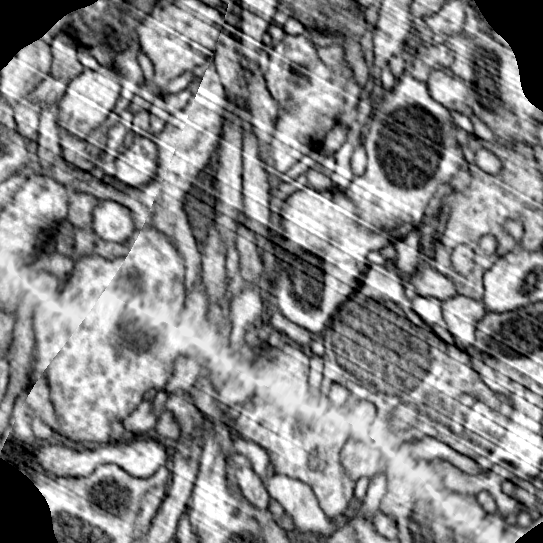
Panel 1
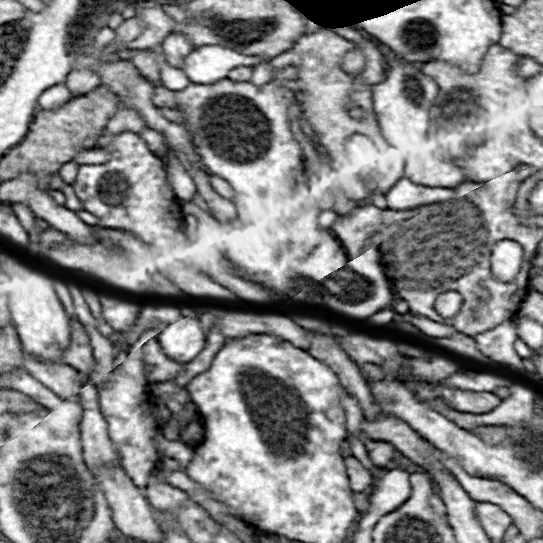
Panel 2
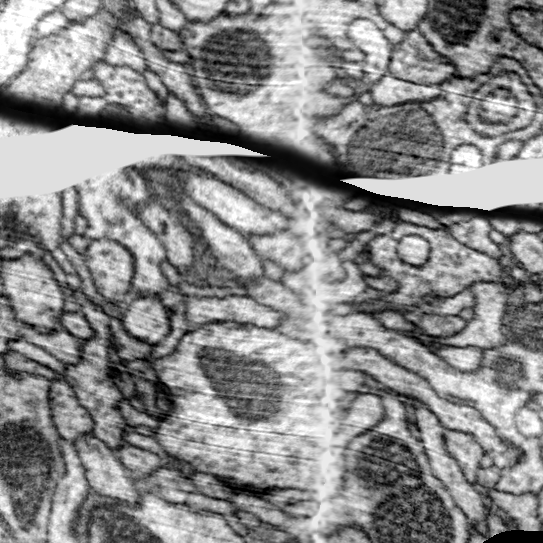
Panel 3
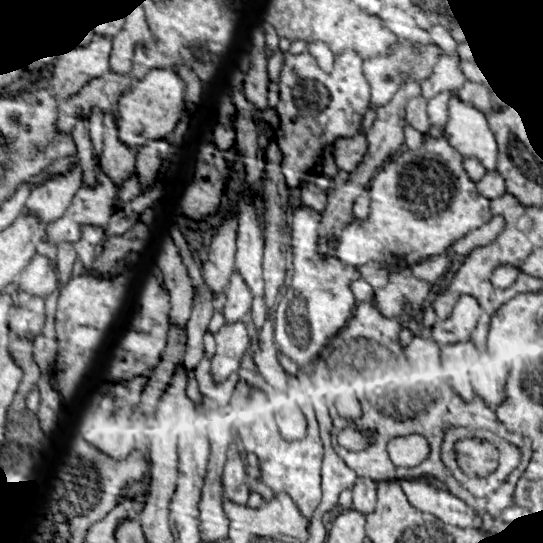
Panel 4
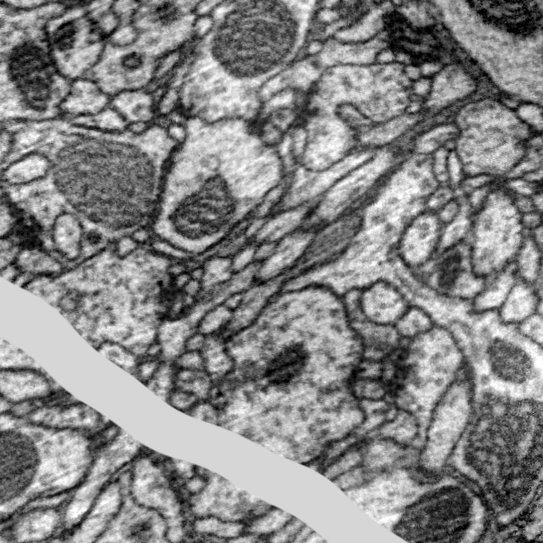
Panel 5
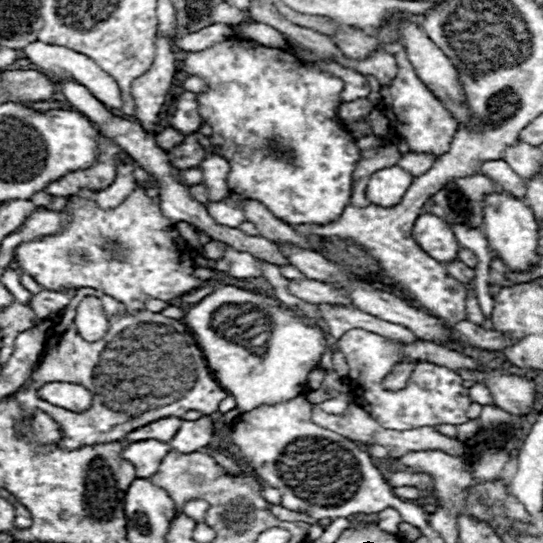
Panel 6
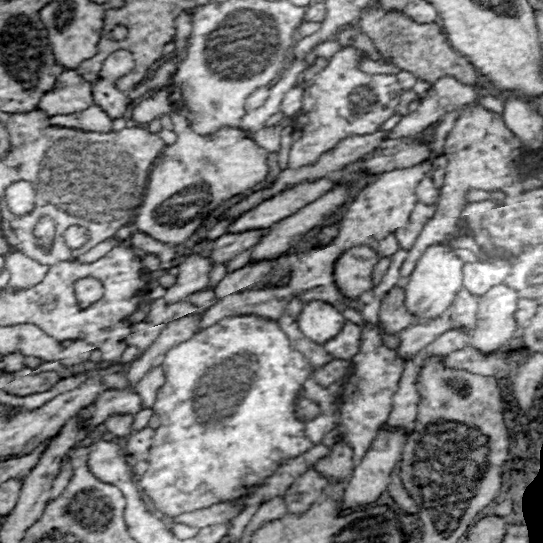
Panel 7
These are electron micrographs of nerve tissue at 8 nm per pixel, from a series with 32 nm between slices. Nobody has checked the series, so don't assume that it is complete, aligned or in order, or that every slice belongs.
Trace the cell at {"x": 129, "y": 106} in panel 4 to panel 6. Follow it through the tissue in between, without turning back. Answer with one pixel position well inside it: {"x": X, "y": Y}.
{"x": 511, "y": 231}

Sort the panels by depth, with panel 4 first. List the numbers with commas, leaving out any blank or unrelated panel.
4, 3, 2, 7, 1, 5, 6

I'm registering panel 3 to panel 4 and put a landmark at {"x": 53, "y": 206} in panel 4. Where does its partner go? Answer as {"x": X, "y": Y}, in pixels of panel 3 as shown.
{"x": 83, "y": 423}

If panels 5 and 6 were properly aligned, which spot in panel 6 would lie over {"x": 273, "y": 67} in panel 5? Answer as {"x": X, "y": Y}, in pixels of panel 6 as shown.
{"x": 329, "y": 438}

